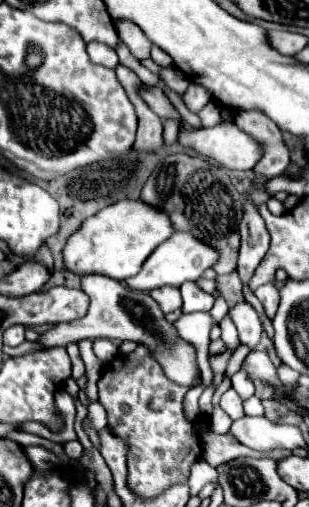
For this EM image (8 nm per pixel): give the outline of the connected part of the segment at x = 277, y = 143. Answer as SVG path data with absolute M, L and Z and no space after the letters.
M240 110L234 114L234 124L260 144L262 158L254 166L254 172L266 174L268 178L280 176L290 164L290 150L284 144L282 132L276 130L276 124L268 116L262 116L262 112Z

